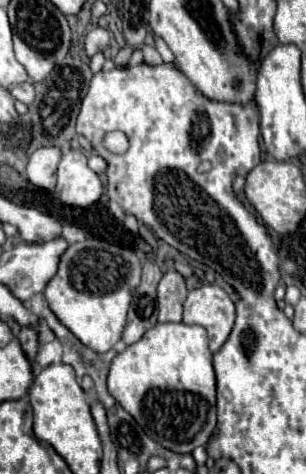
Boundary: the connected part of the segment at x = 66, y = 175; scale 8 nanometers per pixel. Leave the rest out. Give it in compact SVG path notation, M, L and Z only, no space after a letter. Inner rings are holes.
M82 149L68 151L58 165L56 197L72 207L88 209L102 197L102 181L88 167L88 157Z

